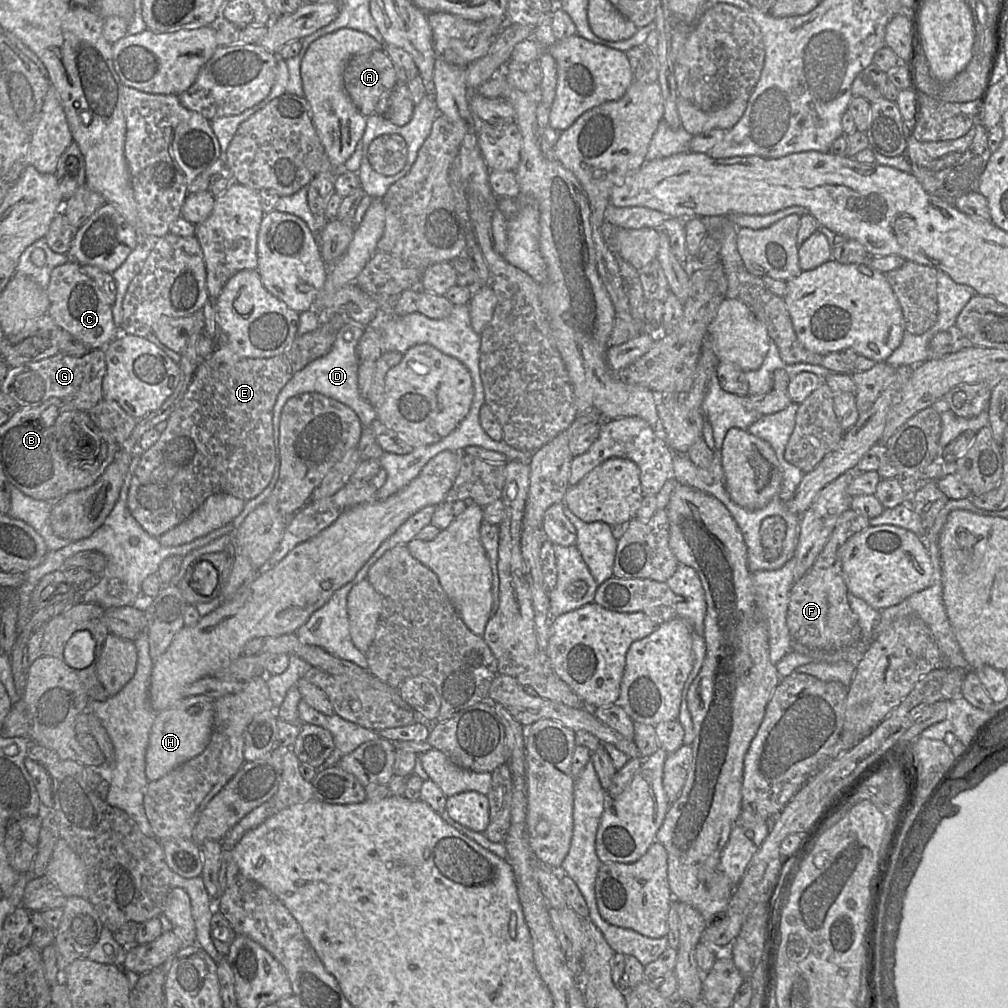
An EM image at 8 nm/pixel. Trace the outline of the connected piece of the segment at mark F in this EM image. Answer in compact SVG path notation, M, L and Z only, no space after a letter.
M851 508L844 511L810 570L795 581L789 594L786 623L793 643L808 648L834 651L854 644L860 638L856 614L848 602L848 589L842 573L842 547L857 532L869 526L869 518Z

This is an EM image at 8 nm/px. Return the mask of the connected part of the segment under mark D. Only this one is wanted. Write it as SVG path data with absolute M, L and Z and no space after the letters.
M346 323L340 328L337 333L335 342L331 350L327 354L311 361L300 371L296 372L279 392L273 408L273 437L276 453L276 465L274 474L268 486L256 497L246 501L241 513L231 522L233 523L235 529L243 522L243 520L251 511L253 511L258 505L266 501L278 481L281 467L280 417L283 406L289 398L302 393L317 392L327 397L334 398L349 406L356 412L363 426L369 426L372 421L377 418L376 408L370 404L367 398L361 396L358 388L359 358L356 349L365 326L351 325L351 327L349 328L351 332L350 333L346 332L346 329L349 327L349 325L350 323Z

